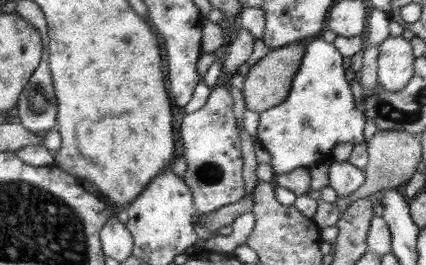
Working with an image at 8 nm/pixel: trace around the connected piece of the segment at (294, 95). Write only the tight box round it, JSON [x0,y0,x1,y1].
[258,37,366,175]

